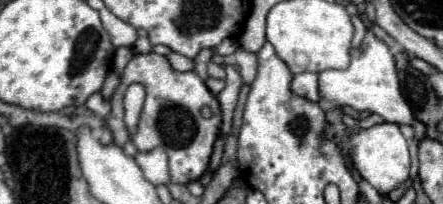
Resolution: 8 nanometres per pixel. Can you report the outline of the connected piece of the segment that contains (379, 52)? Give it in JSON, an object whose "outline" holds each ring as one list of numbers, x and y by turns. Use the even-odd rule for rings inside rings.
{"outline":[[369,30,359,48,351,48,351,64,345,70,323,70,319,72,319,106,325,112,339,112,343,106,351,106,359,112,367,110,385,118,385,122,409,124,415,130,415,136,421,138,425,126,413,118,411,106,401,96,399,78,395,72,393,52]]}

